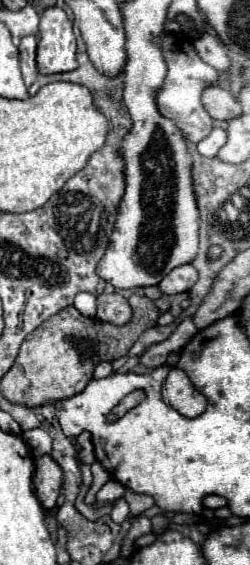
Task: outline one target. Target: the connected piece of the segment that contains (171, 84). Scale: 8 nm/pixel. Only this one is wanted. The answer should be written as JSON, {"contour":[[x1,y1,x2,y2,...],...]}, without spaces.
{"contour":[[171,33,163,35,163,57,167,61,167,77,165,77,165,85,157,95,159,111,163,117,171,119,181,129,187,141,199,143,213,129,213,119,209,117,209,113,201,103,201,91,217,81,217,71,211,65,207,65,195,53,193,45,181,39,181,35,171,35]]}

